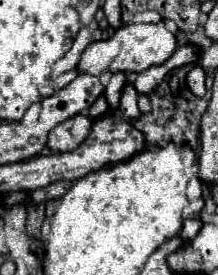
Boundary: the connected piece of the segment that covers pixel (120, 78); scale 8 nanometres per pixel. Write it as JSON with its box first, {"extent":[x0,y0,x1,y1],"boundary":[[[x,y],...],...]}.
{"extent":[105,74,127,110],"boundary":[[[113,74],[105,88],[105,98],[107,98],[107,104],[111,110],[117,110],[117,106],[119,106],[119,94],[121,94],[125,80],[127,80],[125,74]]]}

